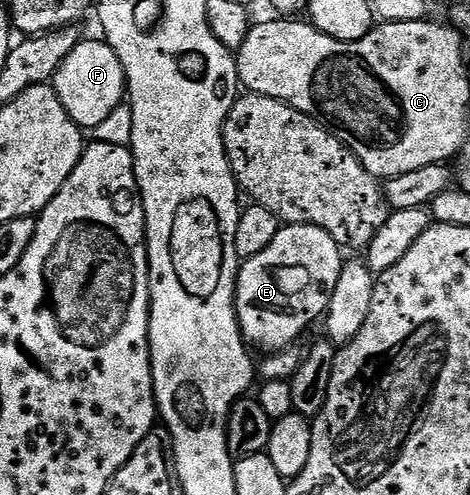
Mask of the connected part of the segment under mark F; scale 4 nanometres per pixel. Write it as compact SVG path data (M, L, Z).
M102 39L79 41L72 55L60 63L52 84L60 103L64 103L64 111L68 111L70 118L83 131L93 131L111 111L116 111L116 107L123 104L127 96L124 67L116 51L112 51L112 47Z

